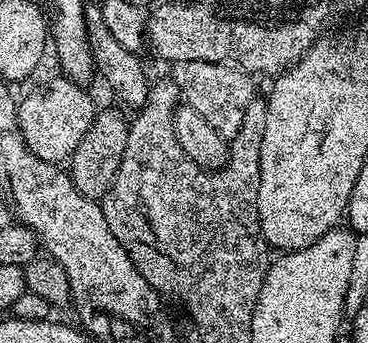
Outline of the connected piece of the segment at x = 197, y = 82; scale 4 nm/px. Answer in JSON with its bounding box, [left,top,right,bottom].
[180,61,256,140]

